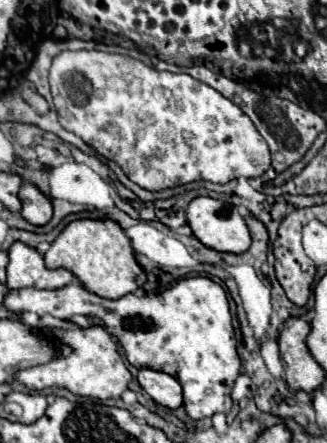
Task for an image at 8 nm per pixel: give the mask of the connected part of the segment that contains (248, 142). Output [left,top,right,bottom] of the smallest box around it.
[50,50,270,192]

